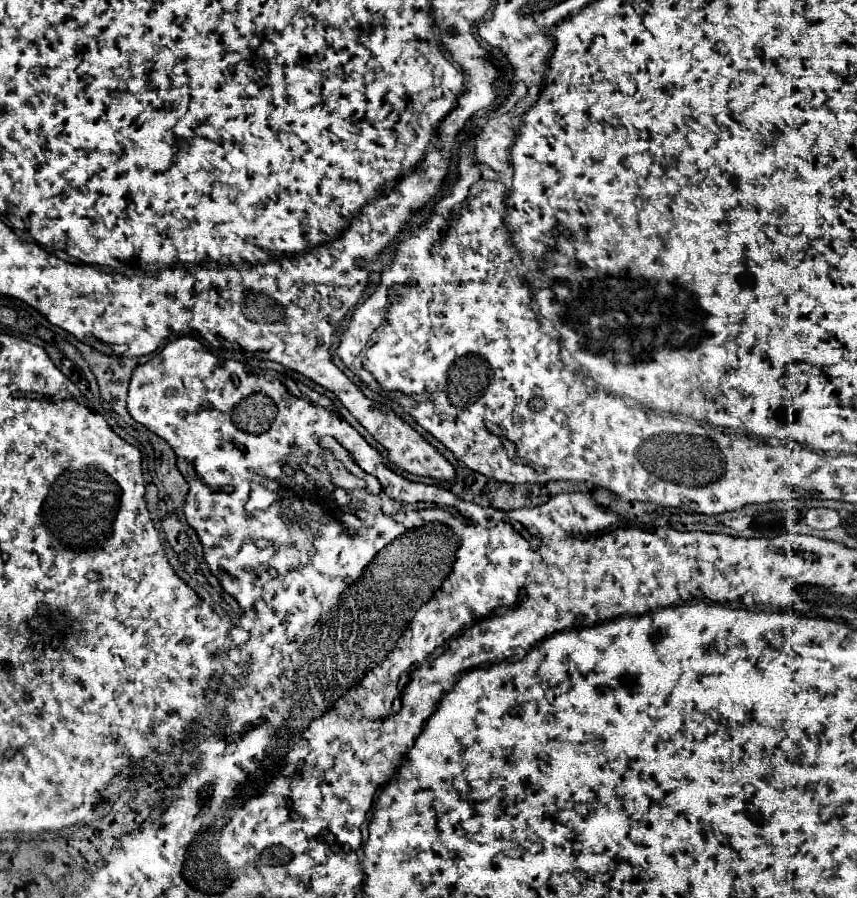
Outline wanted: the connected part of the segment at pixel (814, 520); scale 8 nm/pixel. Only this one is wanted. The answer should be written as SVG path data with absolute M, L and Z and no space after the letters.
M811 508L807 514L805 514L805 522L815 528L815 530L829 530L829 528L835 528L839 526L839 514L835 510L829 510L829 508Z

